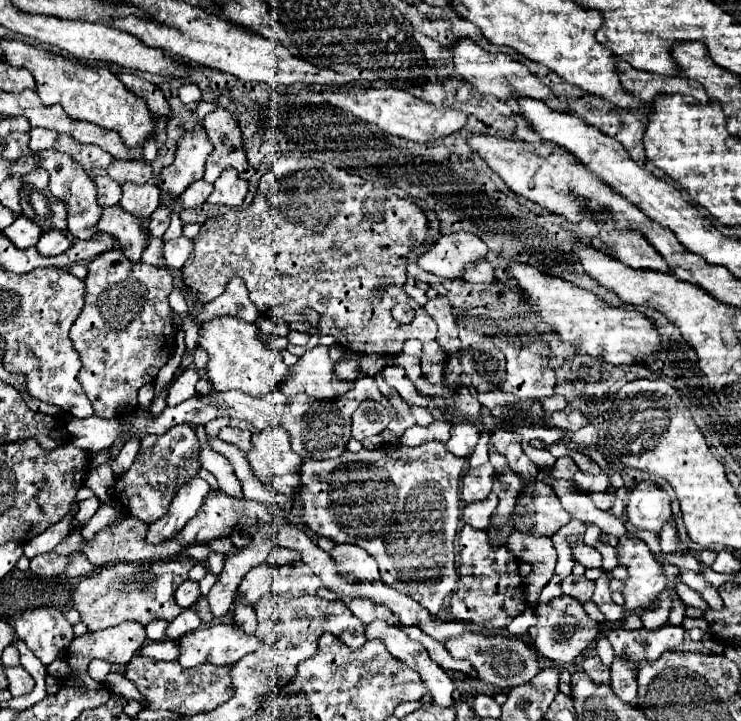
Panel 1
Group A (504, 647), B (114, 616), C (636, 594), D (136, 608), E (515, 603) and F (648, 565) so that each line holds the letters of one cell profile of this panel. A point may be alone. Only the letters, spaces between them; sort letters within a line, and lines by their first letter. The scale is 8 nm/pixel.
A
B D
C F
E

